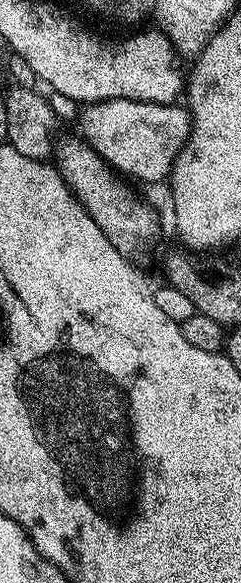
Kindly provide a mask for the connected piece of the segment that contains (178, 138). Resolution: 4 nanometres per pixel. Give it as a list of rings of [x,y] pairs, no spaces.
[[[106,99],[85,104],[81,109],[84,110],[80,113],[79,136],[117,174],[133,182],[160,181],[163,177],[165,180],[171,174],[173,159],[182,151],[192,130],[192,118],[180,103],[159,105],[134,99]]]

